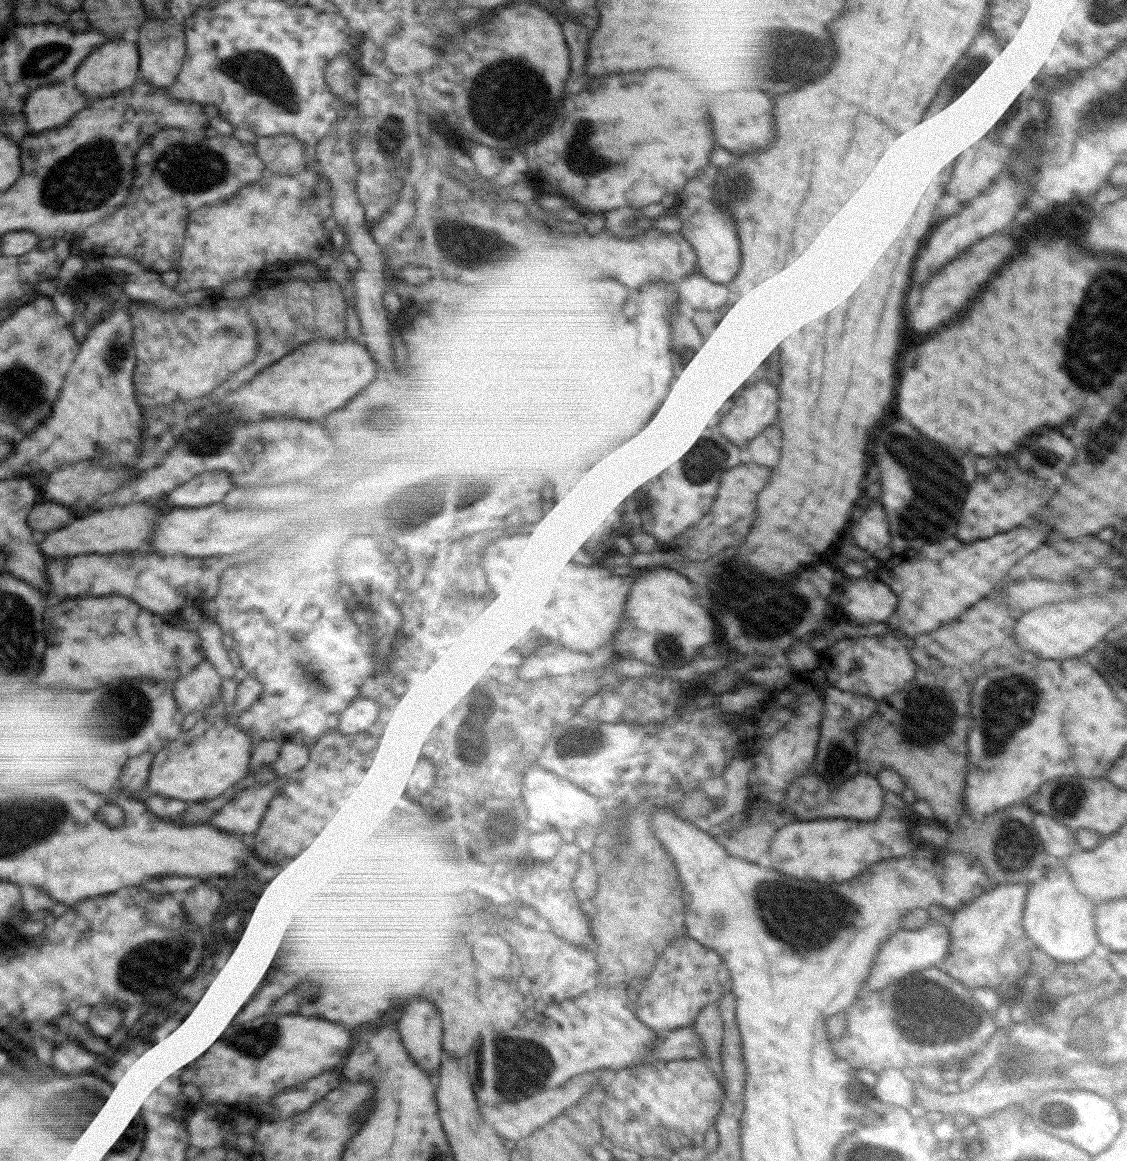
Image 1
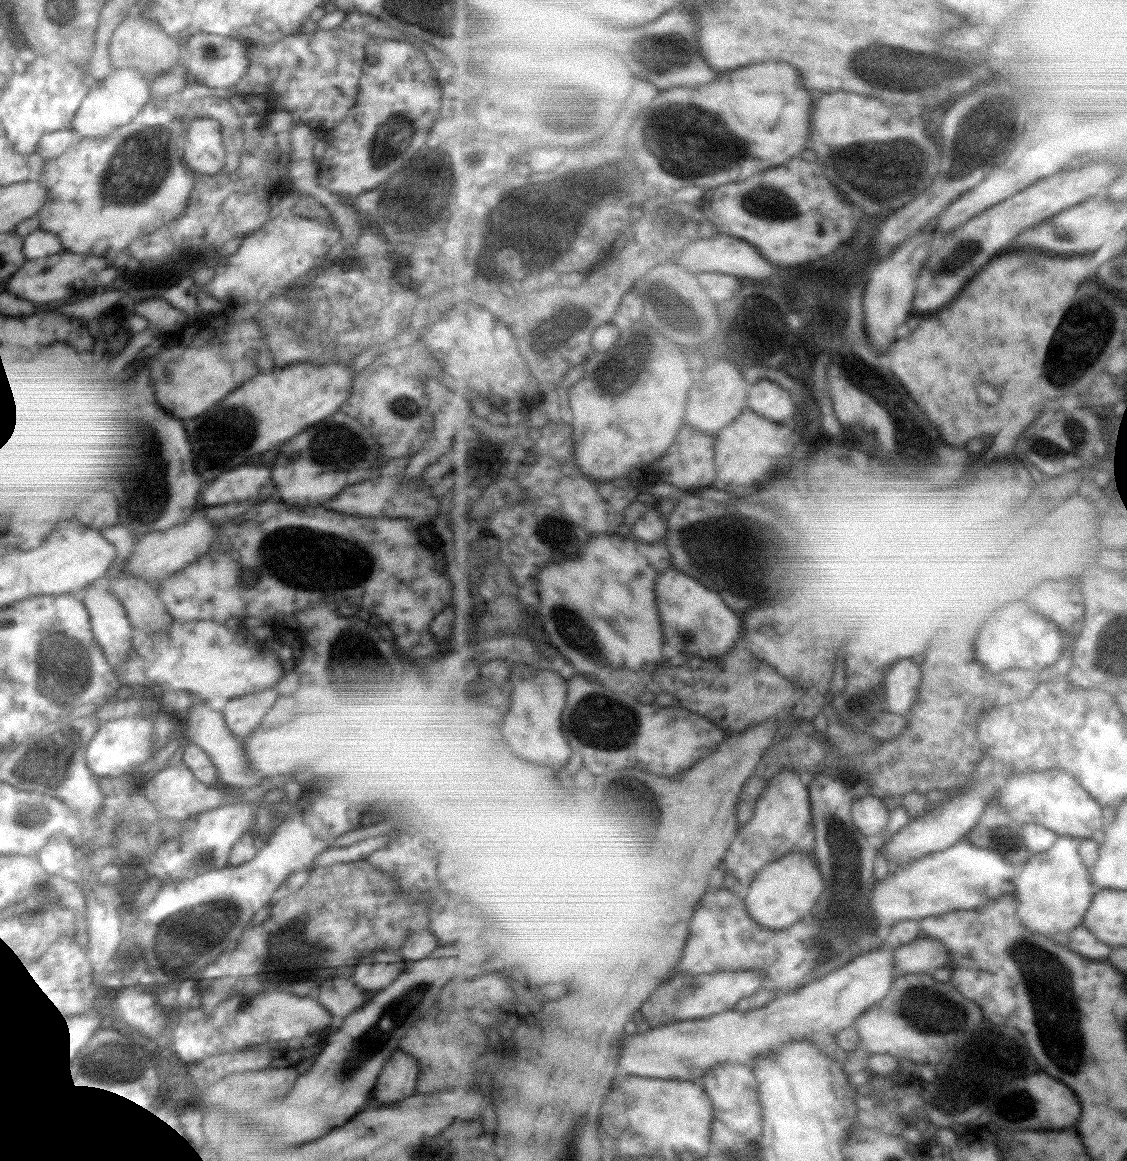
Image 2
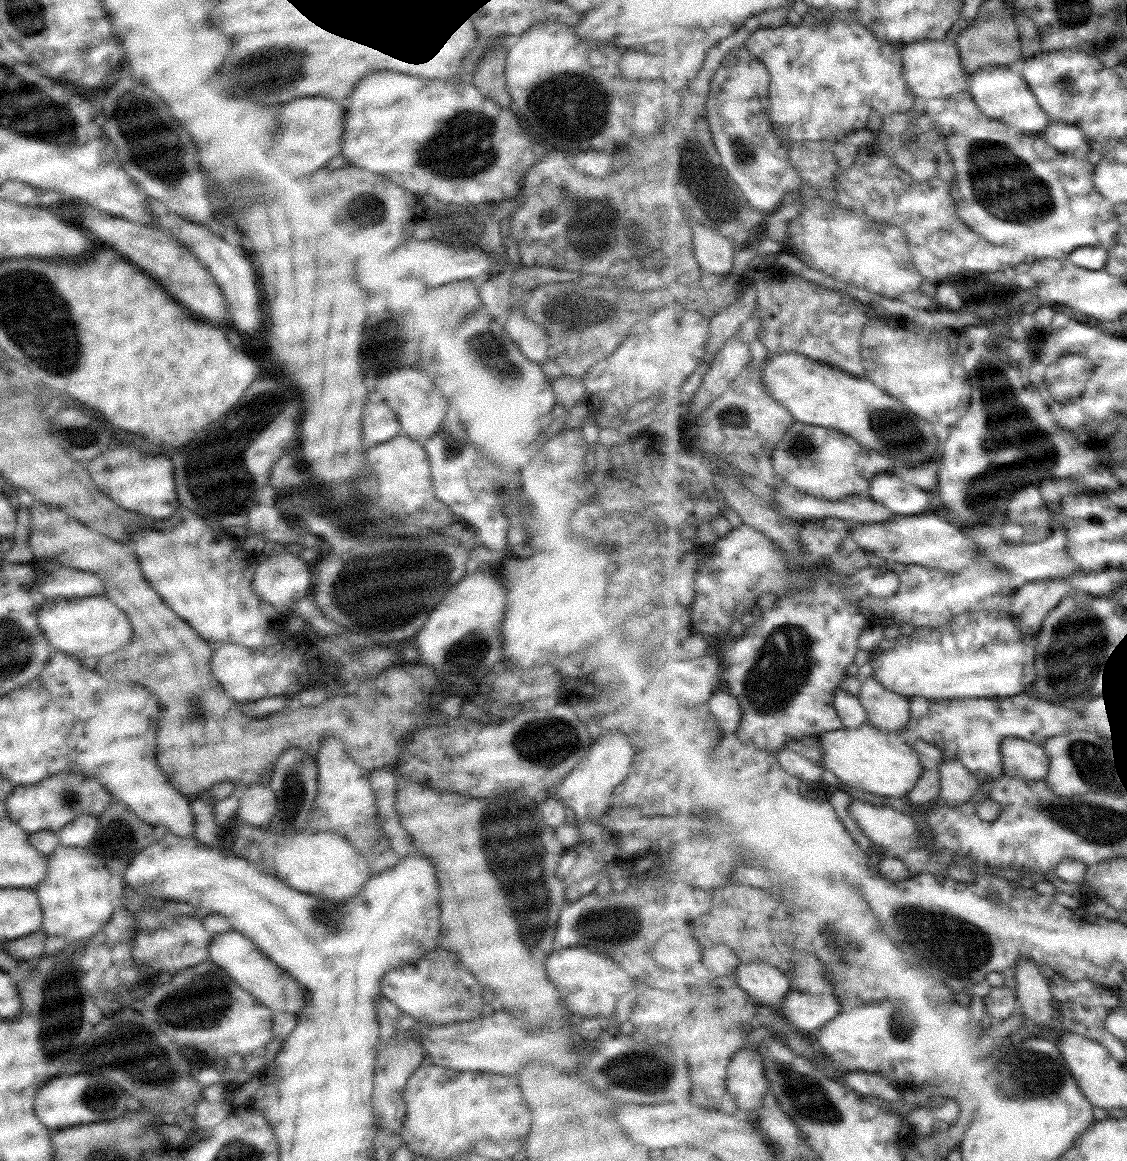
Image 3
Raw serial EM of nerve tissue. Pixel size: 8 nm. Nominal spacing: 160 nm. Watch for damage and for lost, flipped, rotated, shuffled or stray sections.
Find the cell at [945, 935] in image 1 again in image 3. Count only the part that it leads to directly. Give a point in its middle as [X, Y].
[239, 957]

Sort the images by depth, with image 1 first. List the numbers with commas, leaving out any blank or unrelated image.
1, 3, 2

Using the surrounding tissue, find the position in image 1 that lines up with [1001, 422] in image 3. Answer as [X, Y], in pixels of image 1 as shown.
[100, 409]

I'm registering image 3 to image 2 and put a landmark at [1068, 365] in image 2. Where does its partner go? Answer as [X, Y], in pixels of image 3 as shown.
[53, 357]

